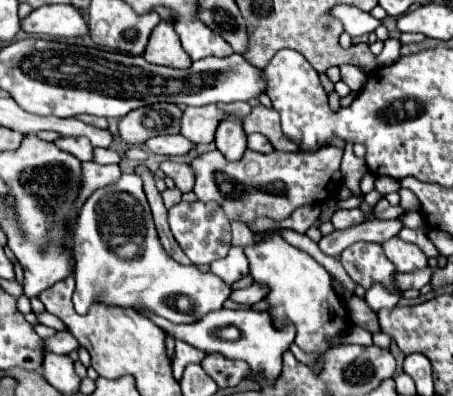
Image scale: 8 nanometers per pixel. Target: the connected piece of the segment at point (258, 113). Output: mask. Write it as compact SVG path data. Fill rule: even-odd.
M257 105L251 109L251 113L247 117L241 119L241 123L243 123L243 131L247 135L249 133L265 135L277 151L293 151L293 153L301 151L301 149L297 149L297 143L287 141L287 137L283 137L283 131L279 125L279 113L273 107Z

